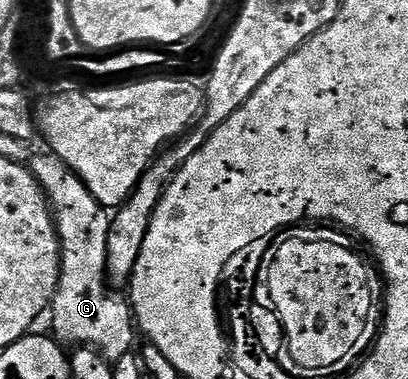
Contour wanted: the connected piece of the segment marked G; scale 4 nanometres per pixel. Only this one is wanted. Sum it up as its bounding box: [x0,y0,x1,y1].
[30,154,138,363]

